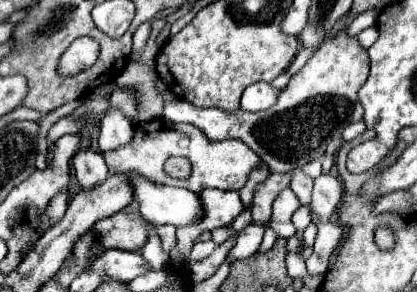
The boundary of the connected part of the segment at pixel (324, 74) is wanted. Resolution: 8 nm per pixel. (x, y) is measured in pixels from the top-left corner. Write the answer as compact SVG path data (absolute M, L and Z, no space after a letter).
M349 19L345 28L338 31L332 39L328 39L326 43L322 43L322 47L308 59L308 63L302 67L300 73L296 73L286 89L282 89L278 93L278 101L266 109L266 111L258 111L258 113L250 113L244 109L236 109L236 111L224 111L224 109L198 109L186 101L176 101L176 103L166 103L164 107L164 117L174 121L174 123L192 123L198 129L202 129L206 133L206 137L210 137L212 141L224 141L226 137L242 137L242 141L246 141L260 157L262 161L266 161L266 165L274 171L274 173L286 173L292 169L300 169L306 163L320 159L326 153L328 143L334 137L340 137L346 125L354 123L354 121L362 121L364 109L358 101L358 89L366 83L368 79L368 71L370 71L370 61L368 61L368 51L358 43L356 37L350 37L347 28L352 19Z

